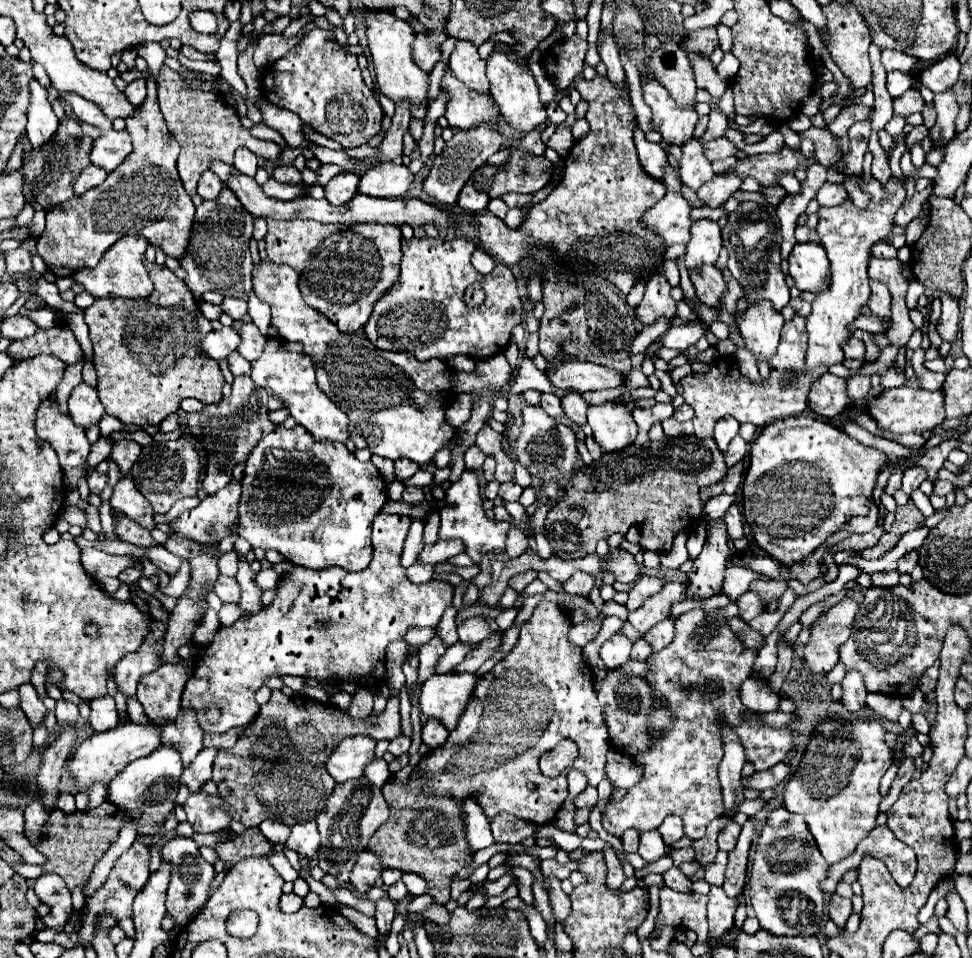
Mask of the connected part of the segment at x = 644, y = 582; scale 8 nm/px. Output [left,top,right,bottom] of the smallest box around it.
[626,576,664,612]

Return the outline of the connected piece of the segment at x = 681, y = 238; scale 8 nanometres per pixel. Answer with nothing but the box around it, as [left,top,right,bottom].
[642,192,690,246]

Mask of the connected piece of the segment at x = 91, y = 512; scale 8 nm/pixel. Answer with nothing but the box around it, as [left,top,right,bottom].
[84,505,102,535]

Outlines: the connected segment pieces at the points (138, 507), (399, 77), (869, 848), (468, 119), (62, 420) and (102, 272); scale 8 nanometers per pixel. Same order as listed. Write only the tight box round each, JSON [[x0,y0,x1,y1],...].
[[110,474,156,532],[364,8,428,106],[820,826,916,894],[440,64,498,128],[36,396,90,488],[74,236,154,298]]

